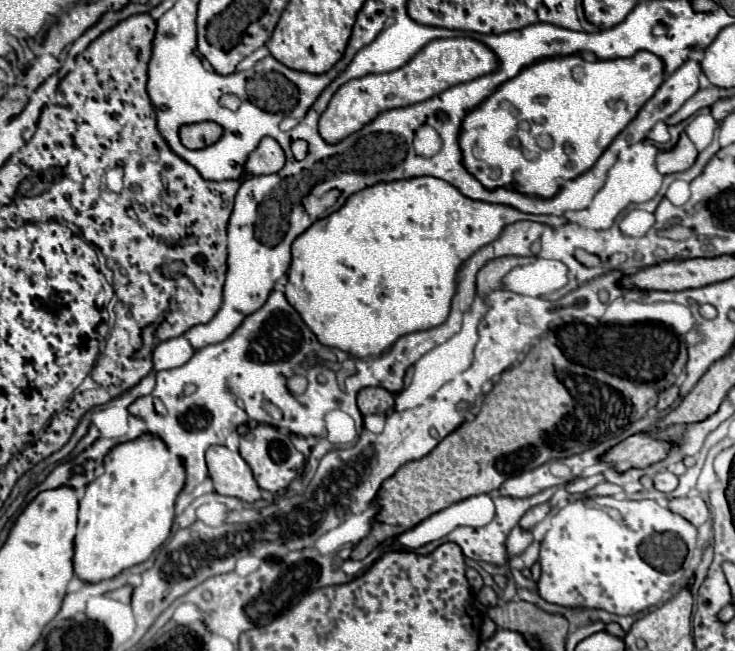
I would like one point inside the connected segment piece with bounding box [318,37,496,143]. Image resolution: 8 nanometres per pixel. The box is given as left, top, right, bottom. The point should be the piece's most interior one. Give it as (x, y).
(441, 64)

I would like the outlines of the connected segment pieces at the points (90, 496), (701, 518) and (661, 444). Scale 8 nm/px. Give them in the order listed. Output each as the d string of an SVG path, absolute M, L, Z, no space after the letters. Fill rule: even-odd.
M144 433L112 447L104 457L104 473L88 483L80 499L74 573L88 583L98 583L146 561L170 535L176 497L184 489L184 481L184 463L168 451L158 435Z
M680 497L680 499L670 499L670 511L682 515L686 521L690 521L692 525L700 527L702 523L708 521L710 517L710 511L704 503L702 497Z
M638 433L628 437L626 441L612 447L604 459L614 461L614 467L618 471L626 471L632 467L648 467L656 461L662 461L670 449L670 441L658 441L650 435Z

